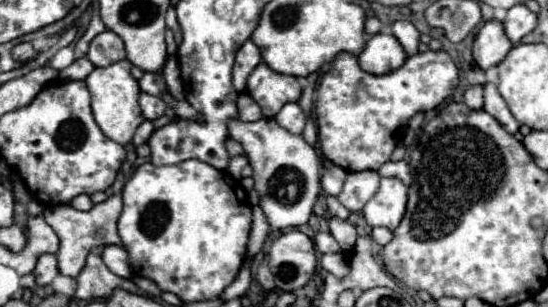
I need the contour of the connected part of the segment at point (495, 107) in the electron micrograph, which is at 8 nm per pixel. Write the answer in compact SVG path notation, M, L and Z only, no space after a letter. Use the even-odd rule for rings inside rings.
M487 84L485 86L485 106L483 106L483 110L489 112L511 134L515 134L519 130L519 126L521 126L513 118L513 114L509 112L509 108L507 108L505 100L501 98L501 94L499 94L499 90L497 90L495 84Z

